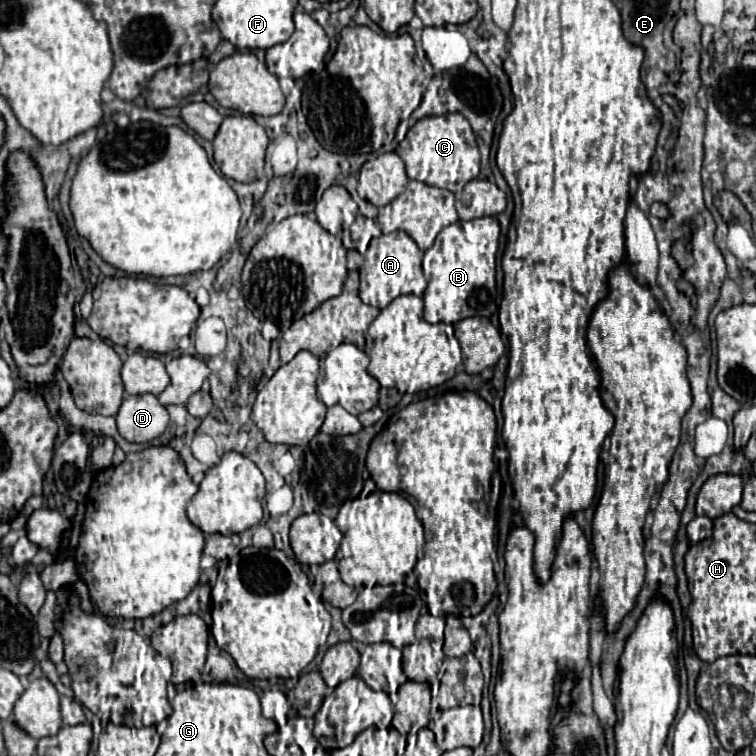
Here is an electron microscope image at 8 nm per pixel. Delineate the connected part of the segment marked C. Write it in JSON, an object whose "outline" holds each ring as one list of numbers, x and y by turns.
{"outline":[[458,112,426,116,418,120,408,130,406,138,398,144,396,154,404,160,410,180,418,180,436,188,446,188,450,192,462,190,464,184,474,180,480,172,480,152,476,146,474,132,468,120]]}

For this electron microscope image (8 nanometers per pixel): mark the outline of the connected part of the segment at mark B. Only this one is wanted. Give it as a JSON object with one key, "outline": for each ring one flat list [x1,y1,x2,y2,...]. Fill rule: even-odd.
{"outline":[[496,218,458,220,446,226,430,250,426,250,422,268,428,288,424,290,424,318,432,324,456,324,468,316,492,316,496,304,496,252,500,244,500,224]]}

